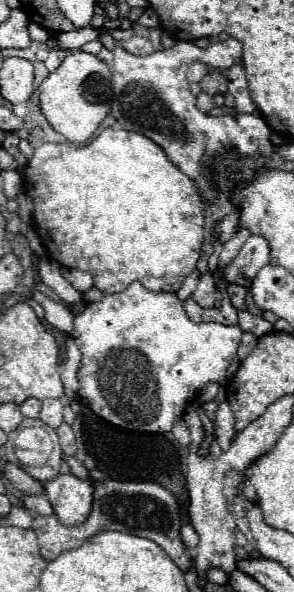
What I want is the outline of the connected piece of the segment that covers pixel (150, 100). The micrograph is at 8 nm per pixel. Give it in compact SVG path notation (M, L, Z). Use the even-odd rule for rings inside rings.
M234 37L208 45L206 49L196 47L192 41L178 41L172 49L162 49L145 56L132 55L120 45L114 47L114 67L112 67L112 89L114 103L112 115L122 123L126 131L136 131L158 143L168 159L180 167L202 191L204 199L214 199L216 191L212 189L208 163L214 153L220 153L226 145L238 149L240 157L246 155L268 155L274 151L270 143L270 127L260 115L240 115L238 119L212 117L196 107L196 99L190 93L186 81L188 65L202 61L216 69L230 69L236 63L242 63L242 43Z

